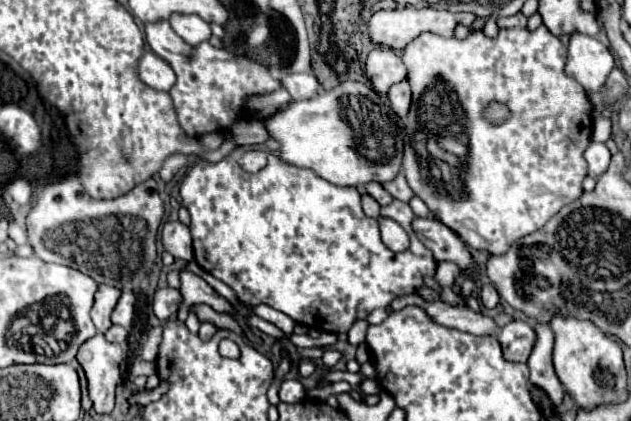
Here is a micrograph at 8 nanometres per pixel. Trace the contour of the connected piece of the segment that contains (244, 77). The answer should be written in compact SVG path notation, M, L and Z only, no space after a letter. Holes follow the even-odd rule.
M165 19L145 23L145 41L155 55L159 55L171 65L177 75L177 81L169 89L169 95L175 103L181 129L191 137L225 131L243 113L247 97L257 93L271 93L281 87L279 79L275 79L257 61L249 61L247 57L233 55L225 49L217 49L207 41L197 47L187 45ZM187 49L195 49L195 61L187 61Z

